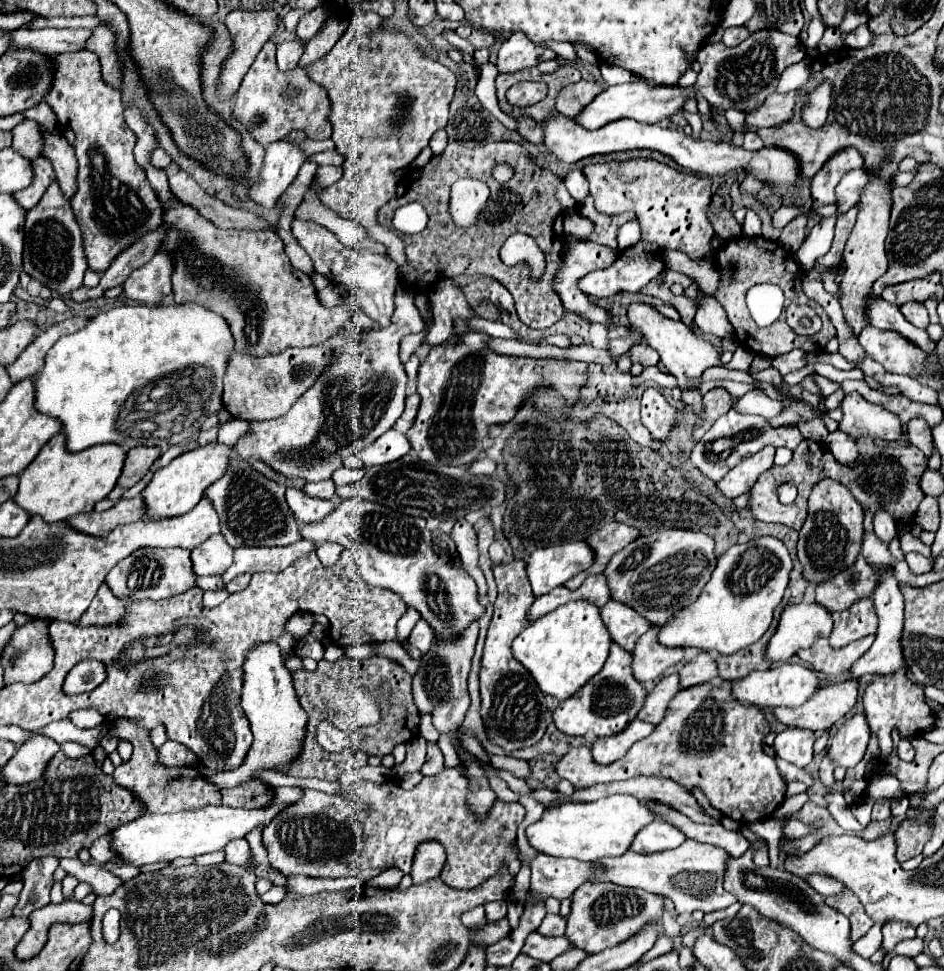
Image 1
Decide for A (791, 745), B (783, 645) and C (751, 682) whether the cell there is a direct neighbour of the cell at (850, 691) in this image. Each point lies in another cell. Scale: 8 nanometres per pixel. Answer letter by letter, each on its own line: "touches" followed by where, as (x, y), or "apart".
A: touches (801, 728)
B: apart
C: touches (798, 705)

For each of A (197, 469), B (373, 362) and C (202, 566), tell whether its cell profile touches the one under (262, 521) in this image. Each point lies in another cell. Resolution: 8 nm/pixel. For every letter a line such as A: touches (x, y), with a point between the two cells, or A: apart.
A: touches (219, 478)
B: touches (241, 457)
C: touches (226, 541)

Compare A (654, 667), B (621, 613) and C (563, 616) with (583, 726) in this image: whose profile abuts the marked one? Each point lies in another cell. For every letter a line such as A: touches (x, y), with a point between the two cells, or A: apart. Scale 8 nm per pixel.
A: touches (632, 671)
B: touches (621, 647)
C: touches (591, 676)

